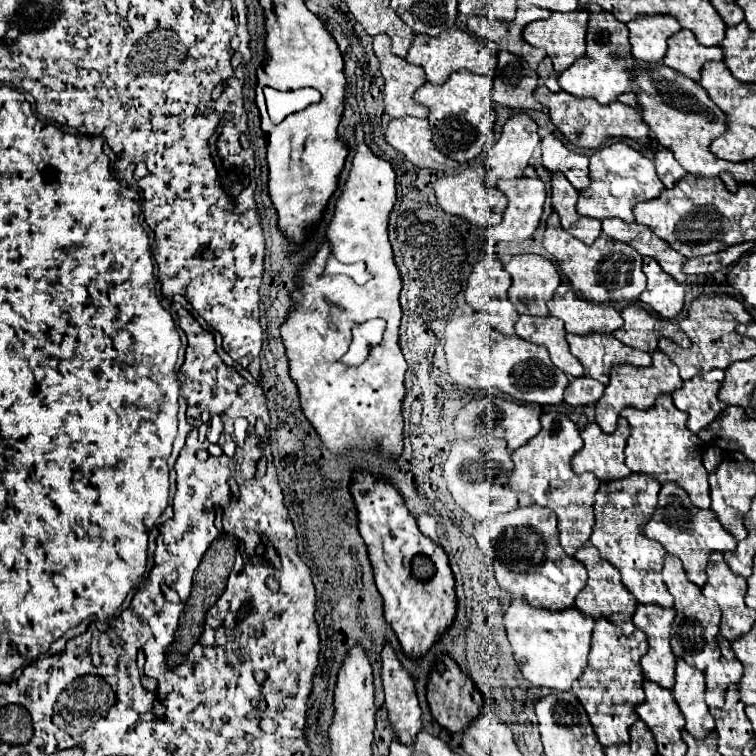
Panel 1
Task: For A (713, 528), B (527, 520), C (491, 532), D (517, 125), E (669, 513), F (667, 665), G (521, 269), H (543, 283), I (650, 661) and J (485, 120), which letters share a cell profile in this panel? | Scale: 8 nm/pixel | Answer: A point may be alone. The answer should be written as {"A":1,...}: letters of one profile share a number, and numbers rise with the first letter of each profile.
{"A":1,"B":2,"C":2,"D":3,"E":1,"F":4,"G":5,"H":5,"I":4,"J":6}

